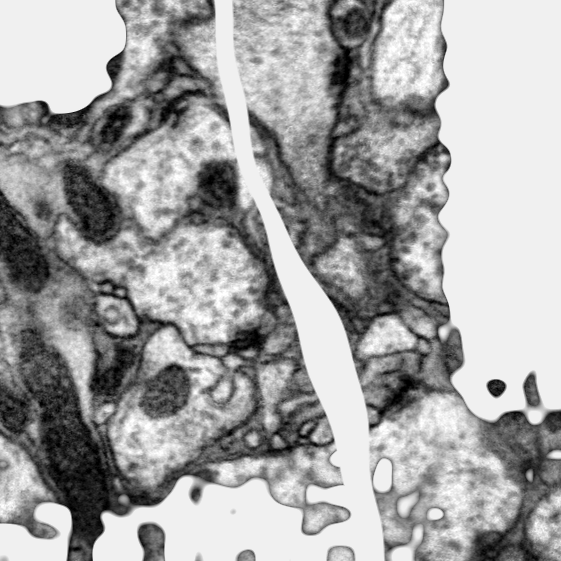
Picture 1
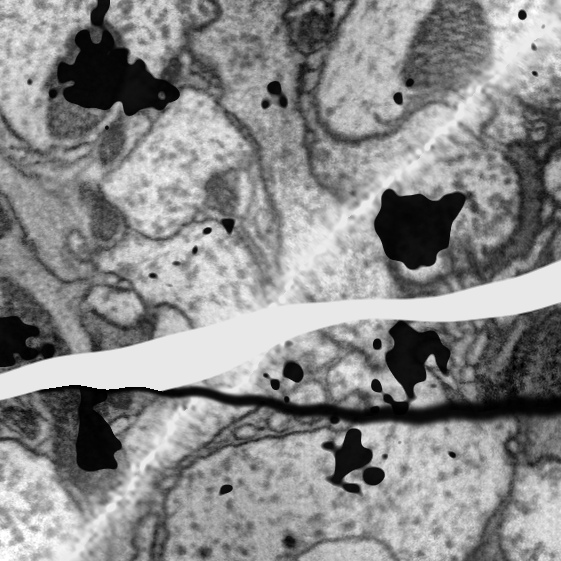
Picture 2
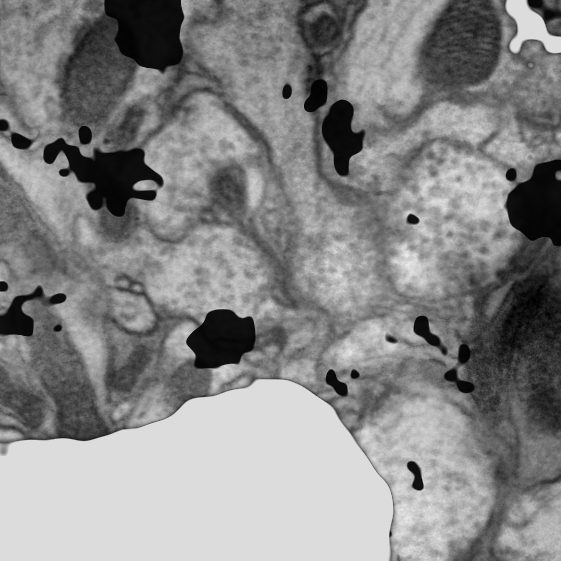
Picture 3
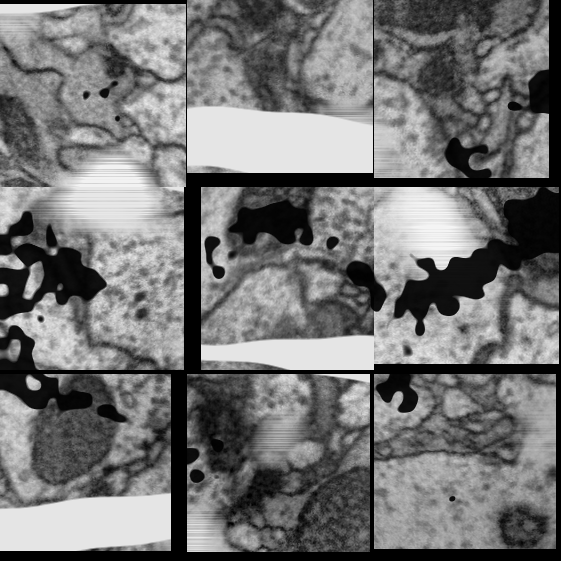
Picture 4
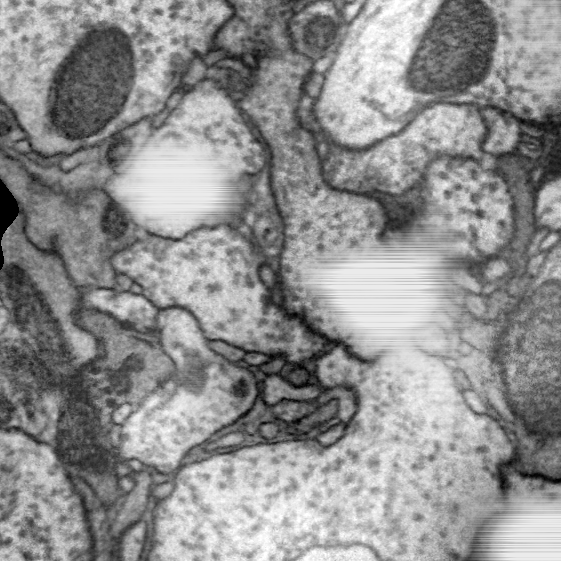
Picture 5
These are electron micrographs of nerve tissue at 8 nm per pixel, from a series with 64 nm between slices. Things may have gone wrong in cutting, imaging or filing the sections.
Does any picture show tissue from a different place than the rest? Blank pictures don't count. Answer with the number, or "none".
none

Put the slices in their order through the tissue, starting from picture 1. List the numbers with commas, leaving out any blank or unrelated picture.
1, 3, 2, 5, 4

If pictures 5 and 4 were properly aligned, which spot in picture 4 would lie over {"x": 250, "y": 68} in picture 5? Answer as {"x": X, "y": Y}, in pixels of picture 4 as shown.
{"x": 247, "y": 24}

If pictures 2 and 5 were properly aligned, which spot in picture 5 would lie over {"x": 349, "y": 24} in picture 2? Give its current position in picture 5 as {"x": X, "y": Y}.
{"x": 359, "y": 27}

